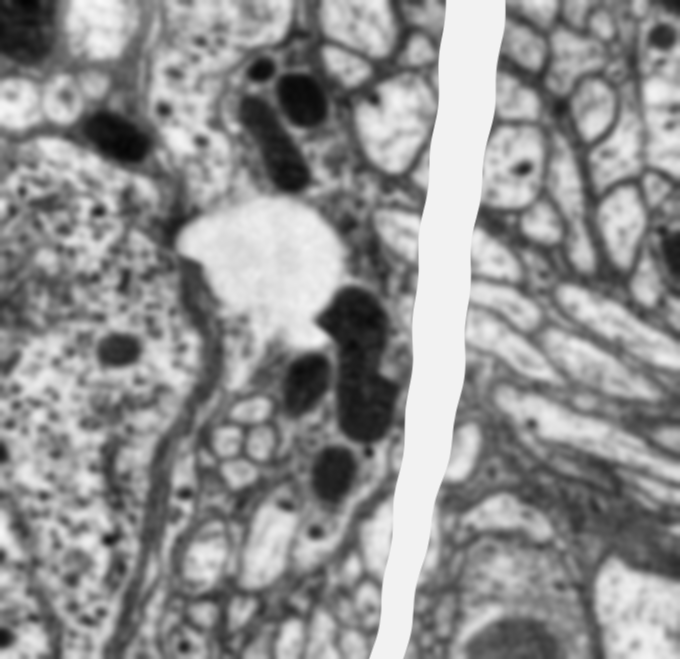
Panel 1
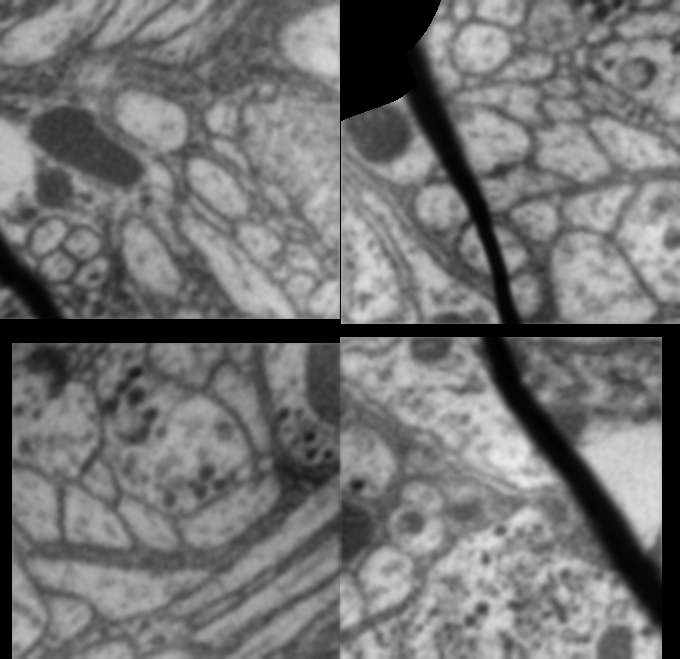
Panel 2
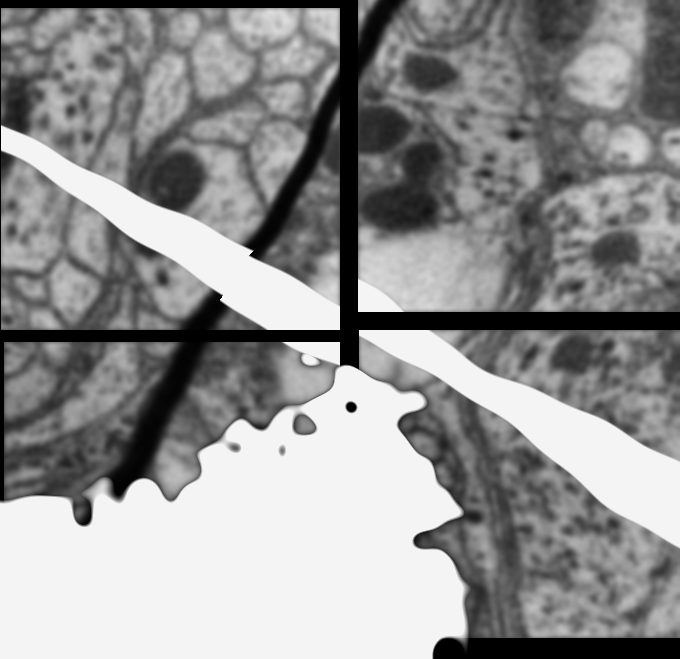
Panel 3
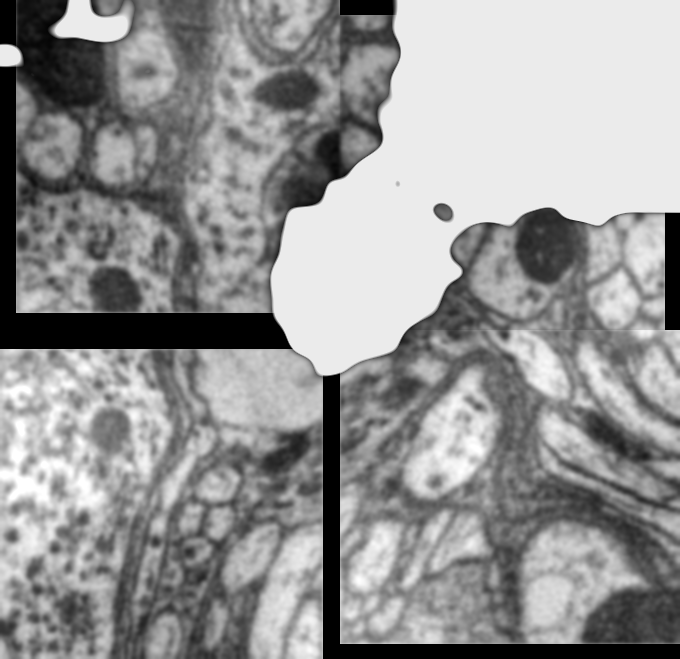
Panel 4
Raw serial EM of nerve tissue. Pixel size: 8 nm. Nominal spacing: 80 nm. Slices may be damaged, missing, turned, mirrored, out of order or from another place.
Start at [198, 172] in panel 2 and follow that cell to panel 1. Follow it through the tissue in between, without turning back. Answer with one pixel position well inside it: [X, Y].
[382, 538]

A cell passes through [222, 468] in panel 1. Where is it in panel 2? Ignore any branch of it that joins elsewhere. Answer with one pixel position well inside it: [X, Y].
[92, 273]

